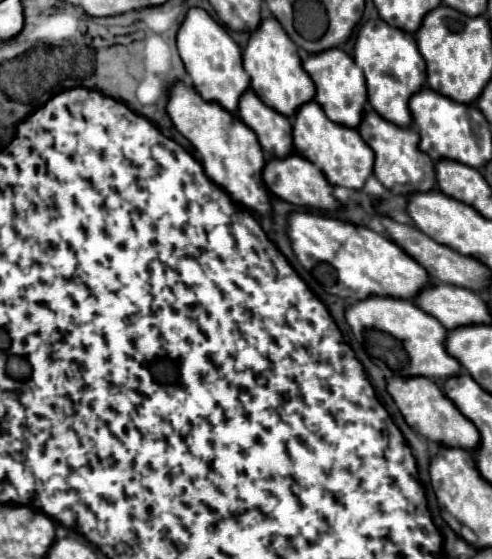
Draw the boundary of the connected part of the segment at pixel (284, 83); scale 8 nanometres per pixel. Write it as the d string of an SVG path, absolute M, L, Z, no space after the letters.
M275 18L261 20L259 28L251 32L249 42L243 50L243 66L251 78L253 92L269 108L275 108L287 118L295 116L295 108L299 108L299 104L305 104L315 96L315 84L311 84L311 78L301 68L297 46L293 44L293 40L289 40L289 36L283 32L281 24Z

